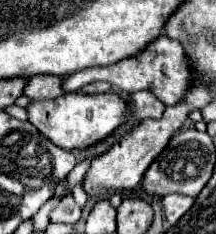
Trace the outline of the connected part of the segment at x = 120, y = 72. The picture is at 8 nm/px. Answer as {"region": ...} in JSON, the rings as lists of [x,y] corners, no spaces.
{"region":[[[159,36],[155,42],[151,42],[143,52],[137,56],[125,58],[117,64],[111,66],[95,66],[87,70],[79,70],[63,80],[63,90],[65,92],[81,92],[83,86],[101,80],[109,82],[113,88],[123,90],[123,92],[139,92],[139,90],[149,90],[153,92],[161,102],[167,106],[181,102],[187,96],[187,86],[191,86],[191,60],[187,58],[183,46],[167,36]]]}

